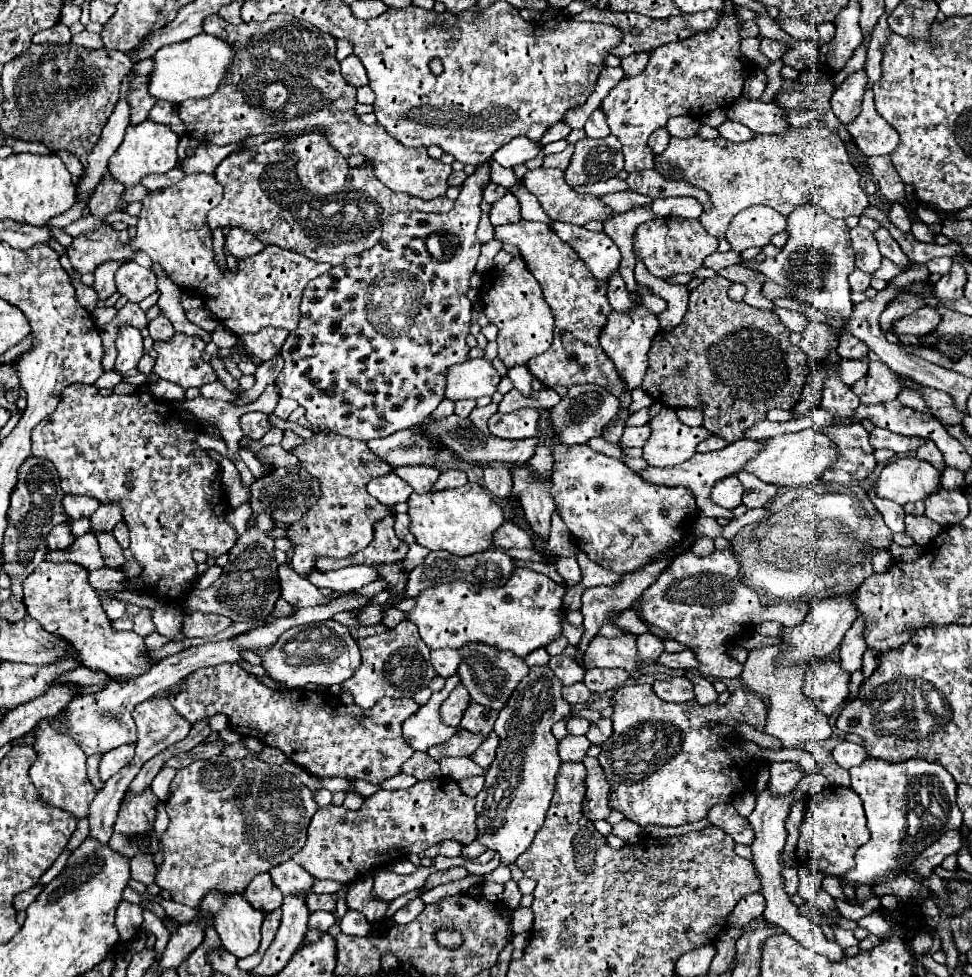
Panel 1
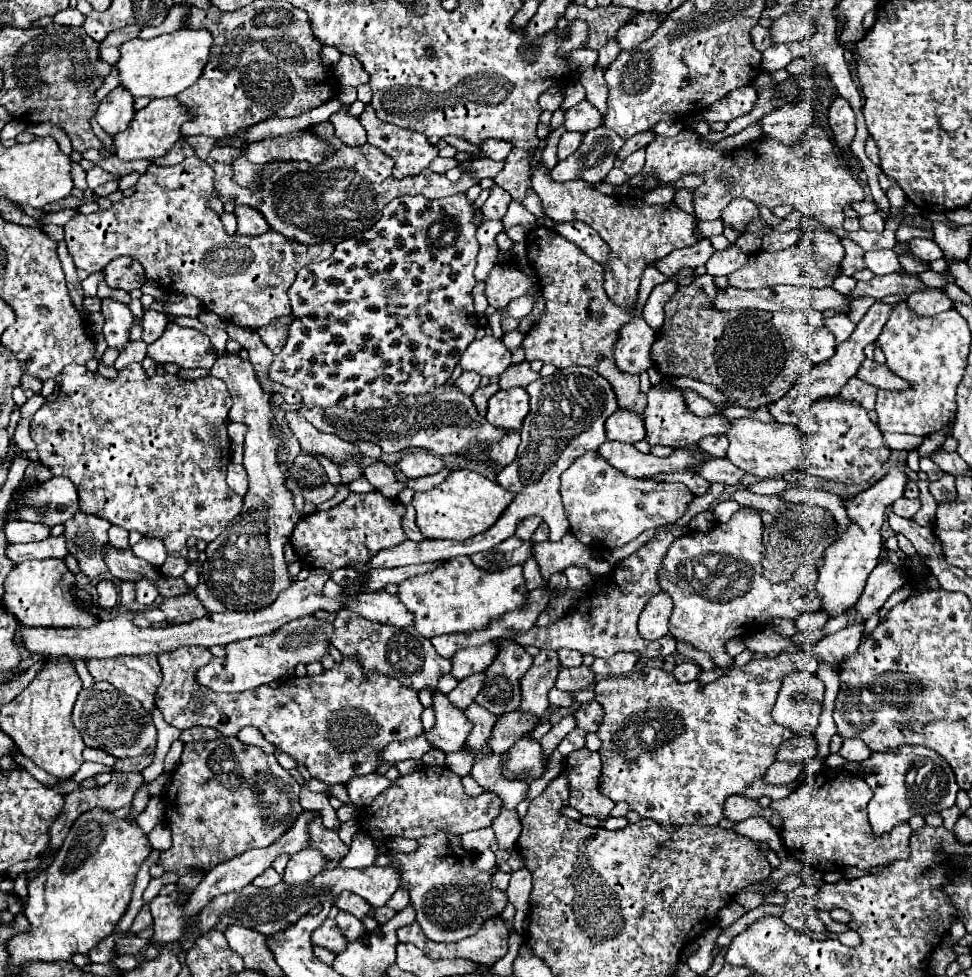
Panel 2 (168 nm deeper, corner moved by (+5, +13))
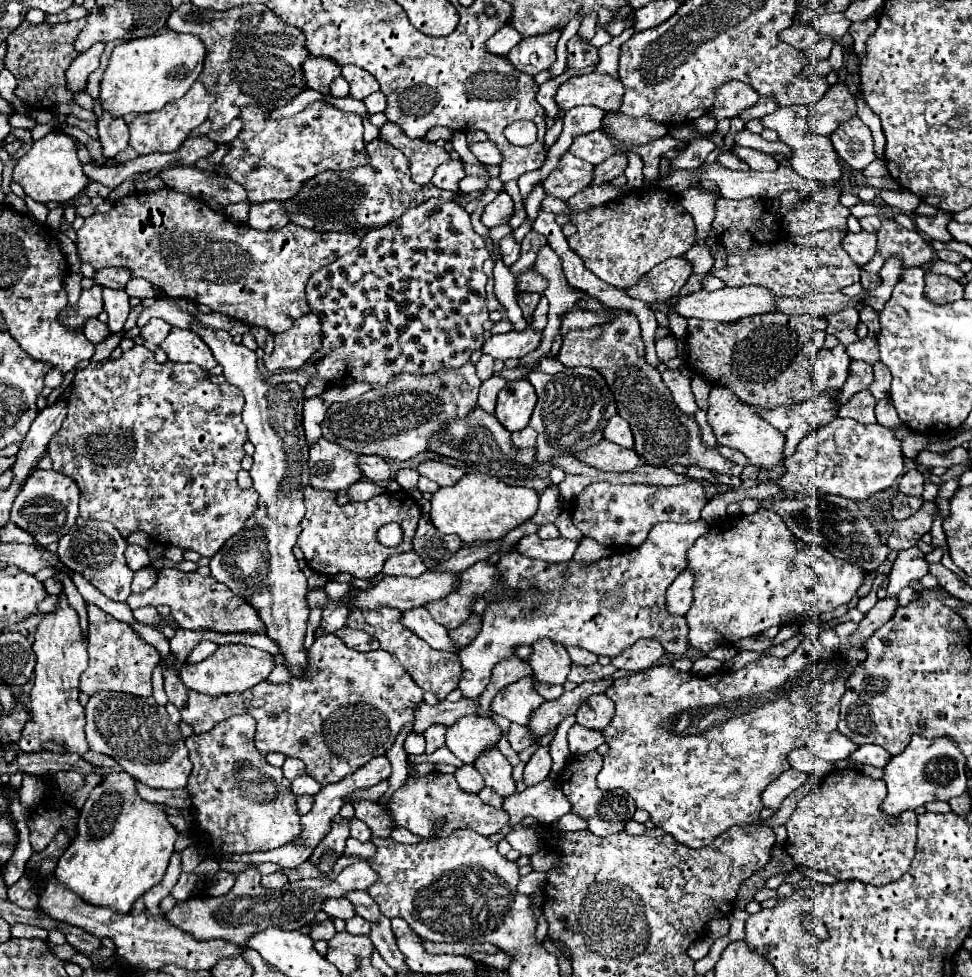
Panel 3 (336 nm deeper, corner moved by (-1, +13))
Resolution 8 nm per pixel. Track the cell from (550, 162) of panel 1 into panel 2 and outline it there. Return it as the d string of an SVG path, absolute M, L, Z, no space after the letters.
M565 132L557 144L557 158L565 160L567 156L571 156L577 150L577 146L581 144L581 140L583 140L581 132Z

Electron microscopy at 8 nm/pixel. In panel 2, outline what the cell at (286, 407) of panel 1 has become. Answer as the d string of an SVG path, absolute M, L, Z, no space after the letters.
M296 411L286 412L284 419L287 426L293 430L293 436L299 440L303 452L323 454L323 456L331 458L335 464L341 464L349 456L359 456L361 454L353 444L341 440L339 436L319 432L312 424L305 422Z

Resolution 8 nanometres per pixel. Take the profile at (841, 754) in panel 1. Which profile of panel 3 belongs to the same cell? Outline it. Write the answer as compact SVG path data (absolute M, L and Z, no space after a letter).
M865 744L861 746L853 756L851 756L855 762L859 764L869 764L869 766L875 766L875 768L885 768L891 760L891 754L879 746L871 746L871 744Z

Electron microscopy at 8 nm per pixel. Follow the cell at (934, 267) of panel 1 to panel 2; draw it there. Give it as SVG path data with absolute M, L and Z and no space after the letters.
M915 238L915 240L909 242L909 246L911 246L911 252L913 252L917 258L925 260L925 262L933 262L933 260L941 258L941 248L937 248L937 244L935 244L933 240Z

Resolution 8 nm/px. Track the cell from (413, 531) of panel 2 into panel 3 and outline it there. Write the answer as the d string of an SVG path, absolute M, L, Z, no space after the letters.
M421 516L419 528L413 536L413 552L417 552L421 556L423 564L429 570L433 566L449 560L461 546L463 546L463 542L459 540L459 536L439 534L437 528L431 524L431 520L427 516Z

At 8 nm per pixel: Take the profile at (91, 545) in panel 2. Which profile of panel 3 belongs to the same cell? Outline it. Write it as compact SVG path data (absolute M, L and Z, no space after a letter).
M77 518L71 532L67 532L67 536L59 540L57 554L65 566L83 574L107 598L115 602L125 602L131 594L131 580L133 580L133 572L125 562L125 548L127 542L119 534L119 530L113 528L113 524Z

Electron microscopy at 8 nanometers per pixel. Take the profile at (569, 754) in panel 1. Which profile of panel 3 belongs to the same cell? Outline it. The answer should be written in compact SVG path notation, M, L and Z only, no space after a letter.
M581 724L571 726L567 738L569 738L569 750L573 754L591 752L591 750L595 750L597 746L601 746L605 742L605 738L599 730L591 730L591 728L585 728Z

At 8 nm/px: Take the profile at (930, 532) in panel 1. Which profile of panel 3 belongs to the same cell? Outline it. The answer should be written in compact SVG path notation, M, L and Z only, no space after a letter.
M897 492L895 496L891 496L889 512L895 520L905 520L905 518L913 516L921 508L921 504L923 504L923 498L915 498L915 496L907 496L907 494Z

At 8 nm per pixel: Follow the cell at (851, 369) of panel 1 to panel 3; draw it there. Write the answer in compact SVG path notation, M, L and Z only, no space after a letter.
M817 394L815 398L805 400L803 404L783 406L777 408L775 412L759 412L759 408L753 410L785 436L783 458L789 458L795 452L797 444L813 428L819 428L837 416L835 396L827 396L827 394Z

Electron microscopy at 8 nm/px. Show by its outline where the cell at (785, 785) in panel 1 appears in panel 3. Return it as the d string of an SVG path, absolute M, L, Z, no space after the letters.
M833 730L833 732L817 732L809 738L809 746L813 748L813 752L827 760L827 762L837 762L837 760L845 760L849 758L859 744L855 744L853 740L849 740L847 736L843 736L841 732Z

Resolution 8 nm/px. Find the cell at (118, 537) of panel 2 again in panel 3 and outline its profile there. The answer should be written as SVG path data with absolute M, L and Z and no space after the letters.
M135 544L127 546L125 558L127 558L127 566L131 566L133 572L139 572L139 570L143 570L151 564L151 558L149 558L147 550L141 548L141 546L135 546Z

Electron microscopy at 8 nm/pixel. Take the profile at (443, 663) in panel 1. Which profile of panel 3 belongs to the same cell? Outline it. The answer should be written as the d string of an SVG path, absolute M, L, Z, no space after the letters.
M469 616L469 620L465 620L459 628L451 630L449 636L451 636L459 646L467 646L467 644L471 644L471 642L477 638L479 630L481 630L481 618L479 618L479 616Z

